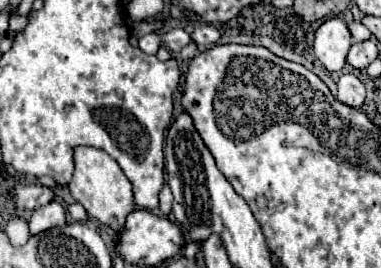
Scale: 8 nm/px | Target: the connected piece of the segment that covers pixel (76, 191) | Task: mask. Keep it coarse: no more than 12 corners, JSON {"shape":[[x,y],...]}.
{"shape":[[73,149],[69,191],[89,217],[121,231],[133,189],[109,153]]}

